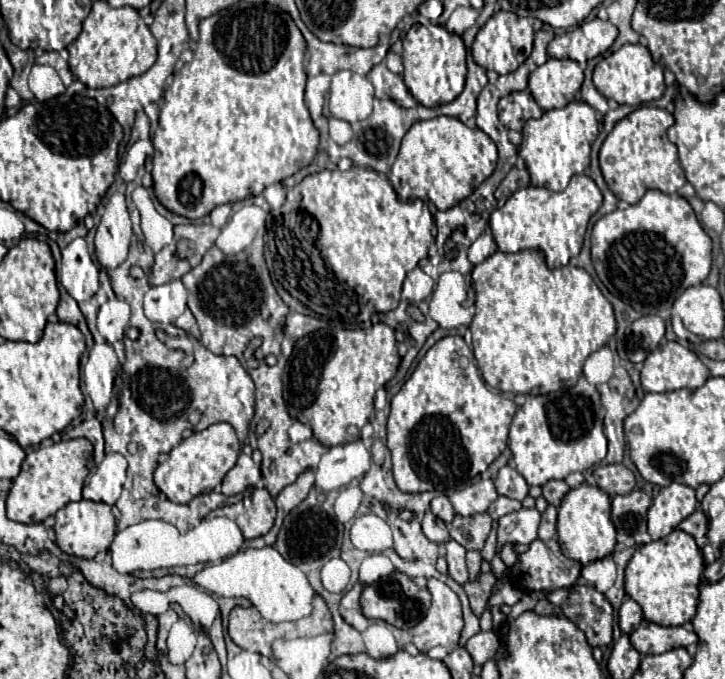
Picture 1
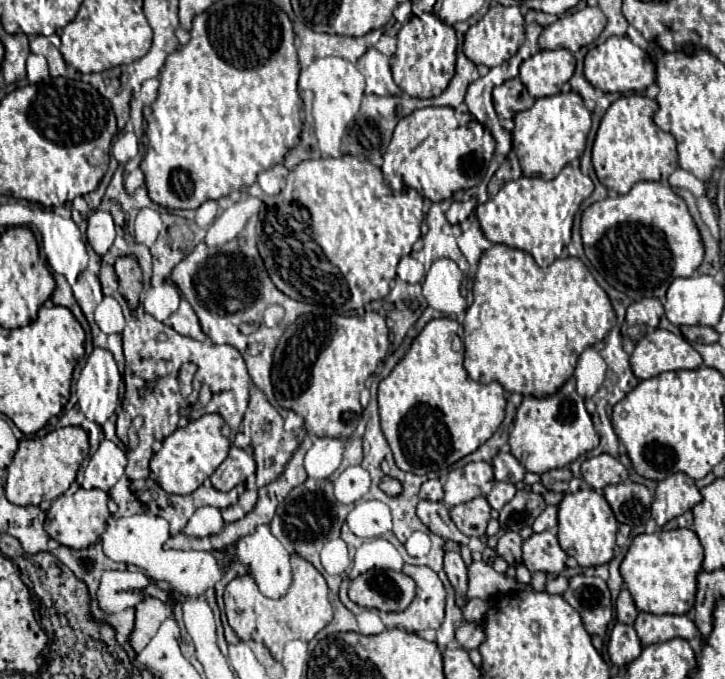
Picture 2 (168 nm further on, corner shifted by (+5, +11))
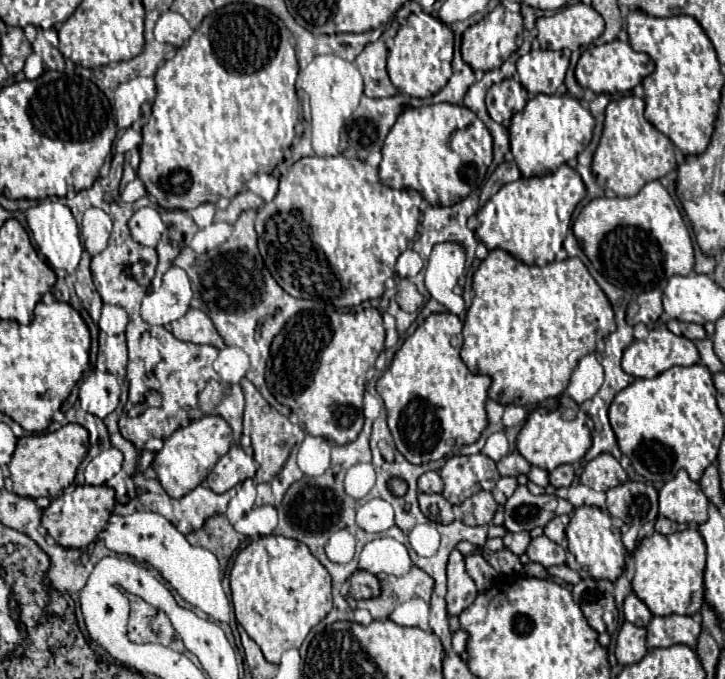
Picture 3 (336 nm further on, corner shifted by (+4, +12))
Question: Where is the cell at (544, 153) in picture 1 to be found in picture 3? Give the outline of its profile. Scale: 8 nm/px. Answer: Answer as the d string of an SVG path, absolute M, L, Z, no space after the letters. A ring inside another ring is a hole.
M538 94L524 112L512 116L510 124L510 150L524 178L544 176L556 172L562 164L576 158L590 142L594 130L594 118L590 110L570 94Z

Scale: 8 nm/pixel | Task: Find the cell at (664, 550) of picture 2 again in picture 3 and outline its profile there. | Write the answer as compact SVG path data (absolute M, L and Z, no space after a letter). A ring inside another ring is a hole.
M686 528L670 536L654 534L638 544L634 556L636 574L632 580L634 594L656 616L684 614L694 616L704 604L704 568L706 568L706 544L696 528Z

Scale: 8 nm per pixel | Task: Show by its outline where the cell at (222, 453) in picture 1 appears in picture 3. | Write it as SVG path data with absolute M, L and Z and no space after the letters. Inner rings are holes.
M204 416L200 420L190 422L186 428L178 428L170 438L164 440L164 448L156 452L152 468L158 474L162 488L172 498L182 498L198 484L202 484L208 472L216 466L220 456L224 456L232 442L232 430L222 416Z

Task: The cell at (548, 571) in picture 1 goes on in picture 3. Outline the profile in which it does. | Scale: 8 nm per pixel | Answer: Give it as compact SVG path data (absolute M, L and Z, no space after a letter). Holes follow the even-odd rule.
M540 536L540 538L534 538L526 550L526 554L530 556L532 562L538 562L542 564L544 568L550 568L550 566L558 566L558 564L564 564L566 562L566 552L560 544L552 542L550 538L546 536Z

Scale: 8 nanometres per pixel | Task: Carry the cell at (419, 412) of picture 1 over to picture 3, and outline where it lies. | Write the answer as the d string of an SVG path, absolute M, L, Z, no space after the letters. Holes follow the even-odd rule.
M430 314L378 378L376 392L388 412L388 428L396 448L412 464L440 460L460 446L474 444L486 428L486 398L490 376L472 374L460 358L462 322L456 314Z

